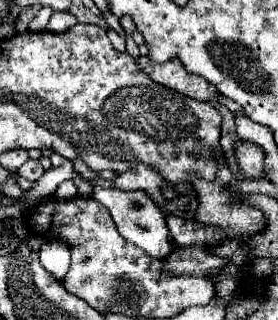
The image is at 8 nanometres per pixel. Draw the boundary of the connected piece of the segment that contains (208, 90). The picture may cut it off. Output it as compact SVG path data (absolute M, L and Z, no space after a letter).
M137 56L135 58L139 70L143 70L153 82L167 86L183 96L191 96L195 100L205 100L211 102L217 98L215 86L211 86L205 78L199 78L197 74L189 74L183 70L179 58L171 58L171 62L151 62L147 56Z

